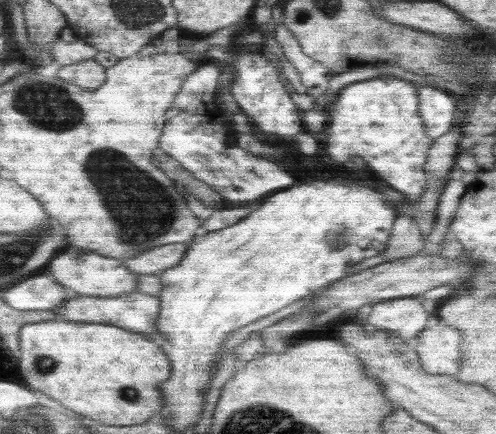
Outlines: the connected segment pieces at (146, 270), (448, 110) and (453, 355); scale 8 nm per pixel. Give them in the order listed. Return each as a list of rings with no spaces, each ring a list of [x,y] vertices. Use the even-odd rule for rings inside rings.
[[[176,243],[158,248],[150,248],[146,252],[138,253],[138,256],[122,260],[126,269],[138,275],[160,274],[168,268],[176,268],[180,260],[184,258],[188,244]]]
[[[416,85],[420,96],[420,116],[424,120],[426,132],[432,140],[442,136],[455,119],[454,97],[443,89],[430,85]]]
[[[427,326],[413,345],[428,374],[456,374],[460,370],[460,334],[452,326]]]

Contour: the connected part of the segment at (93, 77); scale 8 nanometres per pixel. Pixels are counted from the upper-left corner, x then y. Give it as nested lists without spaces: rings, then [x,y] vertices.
[[[93,58],[78,64],[56,67],[52,74],[56,78],[68,82],[68,84],[75,84],[84,90],[96,90],[106,80],[105,68]]]

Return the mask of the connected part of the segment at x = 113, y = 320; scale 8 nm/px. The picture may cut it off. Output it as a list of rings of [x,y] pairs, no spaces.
[[[132,292],[128,296],[114,296],[114,298],[88,297],[80,295],[78,298],[70,298],[66,304],[54,311],[60,314],[56,318],[64,321],[86,322],[86,323],[110,323],[134,333],[143,333],[149,337],[157,337],[159,330],[156,328],[160,299],[156,296],[146,295],[140,292]]]

